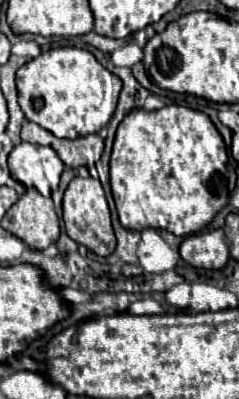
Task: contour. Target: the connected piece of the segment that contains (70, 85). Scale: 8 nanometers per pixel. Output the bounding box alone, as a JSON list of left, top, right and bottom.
[16,47,120,139]

